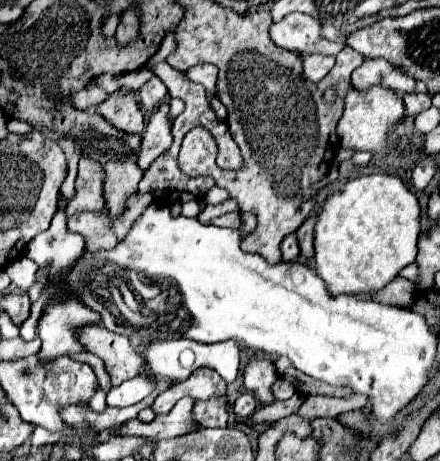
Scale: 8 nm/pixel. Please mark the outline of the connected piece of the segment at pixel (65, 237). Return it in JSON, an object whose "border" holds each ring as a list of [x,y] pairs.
{"border":[[[59,210],[53,216],[51,226],[27,244],[25,254],[39,264],[39,272],[49,266],[47,280],[41,288],[45,290],[47,286],[61,286],[63,276],[67,276],[73,266],[85,256],[85,250],[85,238],[81,234],[69,232],[65,212]]]}

